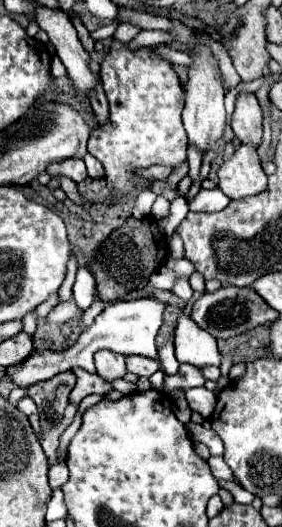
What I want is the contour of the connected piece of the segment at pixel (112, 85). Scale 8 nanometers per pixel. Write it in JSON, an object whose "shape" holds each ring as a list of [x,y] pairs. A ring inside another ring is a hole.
{"shape":[[[111,42],[107,56],[99,66],[99,78],[111,106],[109,124],[95,128],[89,138],[89,152],[105,166],[105,180],[111,190],[129,196],[135,190],[133,168],[163,164],[175,168],[187,160],[187,136],[181,122],[183,86],[173,64],[151,48],[127,48]]]}

